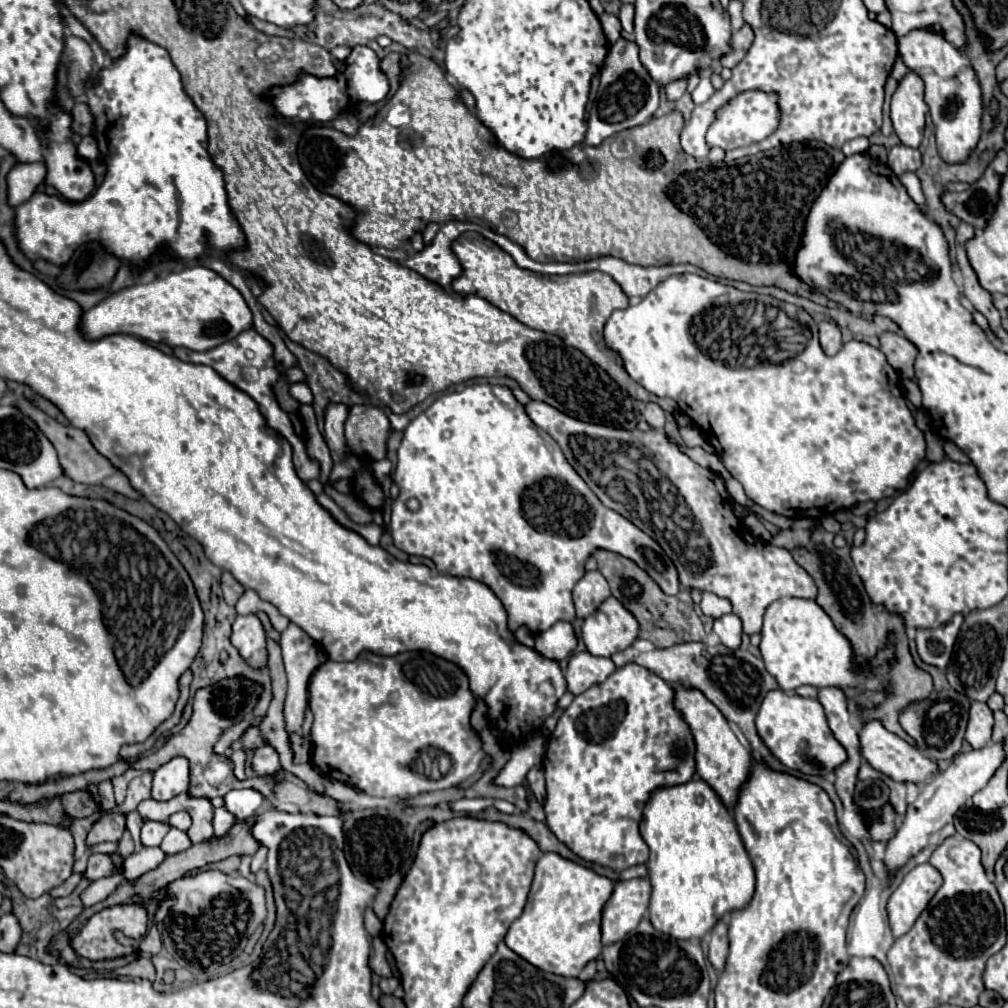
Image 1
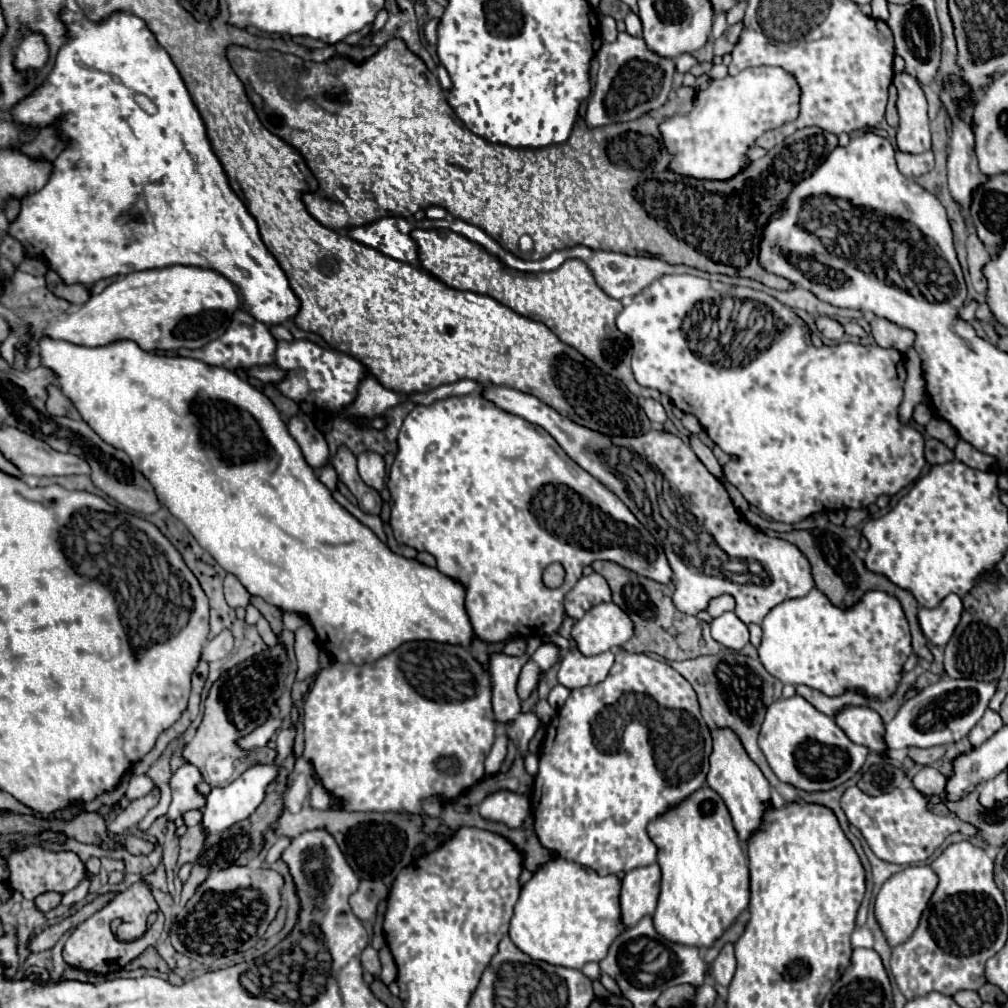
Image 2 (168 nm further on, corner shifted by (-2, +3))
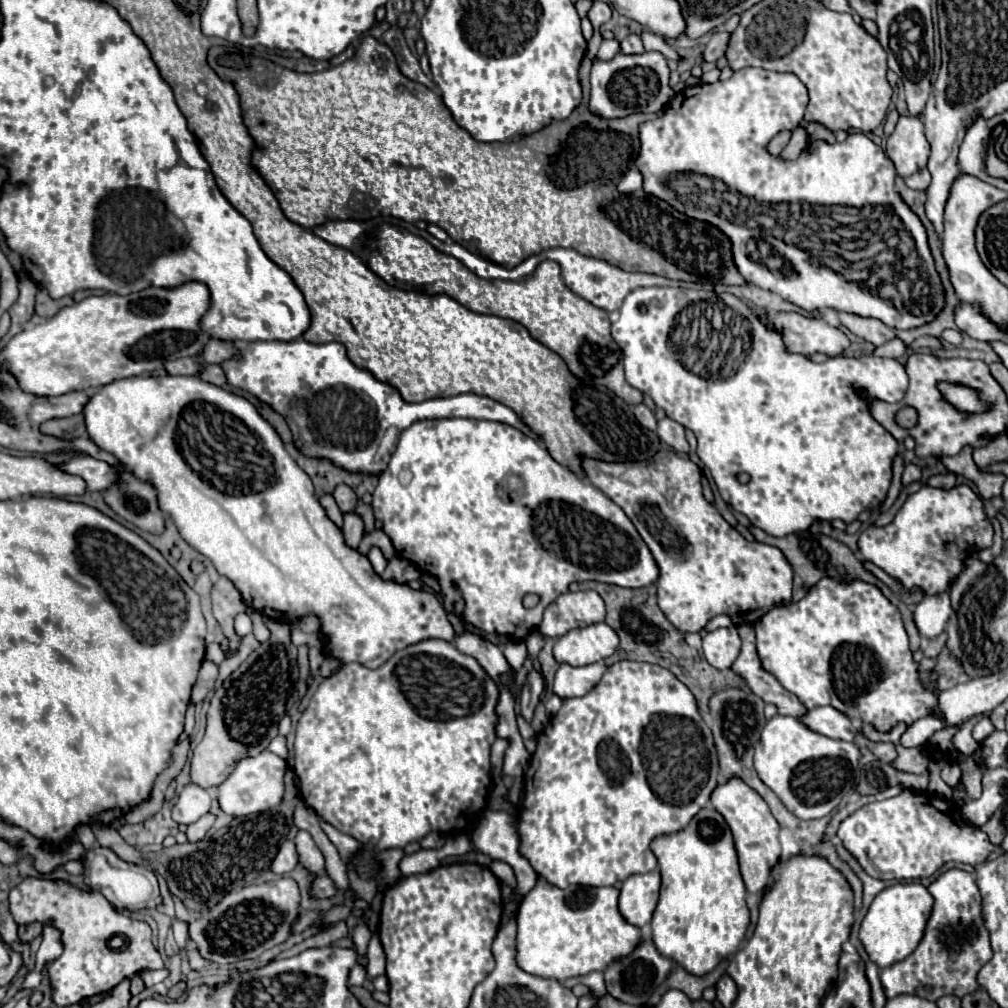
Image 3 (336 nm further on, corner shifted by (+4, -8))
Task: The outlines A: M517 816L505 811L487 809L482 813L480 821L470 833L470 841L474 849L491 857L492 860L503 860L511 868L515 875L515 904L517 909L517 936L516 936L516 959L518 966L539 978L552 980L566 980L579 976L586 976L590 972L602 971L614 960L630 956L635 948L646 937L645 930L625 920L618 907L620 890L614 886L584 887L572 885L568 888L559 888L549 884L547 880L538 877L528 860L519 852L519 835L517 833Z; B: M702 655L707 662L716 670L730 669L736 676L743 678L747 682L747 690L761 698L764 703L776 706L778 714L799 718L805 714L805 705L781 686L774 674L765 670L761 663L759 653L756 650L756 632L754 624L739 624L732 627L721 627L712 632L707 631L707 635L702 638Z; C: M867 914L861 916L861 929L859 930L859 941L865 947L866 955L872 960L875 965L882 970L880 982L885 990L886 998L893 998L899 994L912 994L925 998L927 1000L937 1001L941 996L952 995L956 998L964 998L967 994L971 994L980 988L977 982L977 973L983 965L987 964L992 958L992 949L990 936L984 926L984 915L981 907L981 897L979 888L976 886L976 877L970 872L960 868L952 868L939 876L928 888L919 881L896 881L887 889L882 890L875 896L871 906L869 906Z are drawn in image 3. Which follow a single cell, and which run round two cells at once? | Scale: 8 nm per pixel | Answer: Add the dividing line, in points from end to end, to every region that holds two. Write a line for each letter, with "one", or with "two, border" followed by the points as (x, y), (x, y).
A: two, border (538, 877), (534, 886), (519, 905)
B: two, border (736, 626), (736, 632), (741, 644), (730, 668)
C: two, border (928, 888), (933, 902), (930, 916), (920, 941), (911, 953), (882, 970)

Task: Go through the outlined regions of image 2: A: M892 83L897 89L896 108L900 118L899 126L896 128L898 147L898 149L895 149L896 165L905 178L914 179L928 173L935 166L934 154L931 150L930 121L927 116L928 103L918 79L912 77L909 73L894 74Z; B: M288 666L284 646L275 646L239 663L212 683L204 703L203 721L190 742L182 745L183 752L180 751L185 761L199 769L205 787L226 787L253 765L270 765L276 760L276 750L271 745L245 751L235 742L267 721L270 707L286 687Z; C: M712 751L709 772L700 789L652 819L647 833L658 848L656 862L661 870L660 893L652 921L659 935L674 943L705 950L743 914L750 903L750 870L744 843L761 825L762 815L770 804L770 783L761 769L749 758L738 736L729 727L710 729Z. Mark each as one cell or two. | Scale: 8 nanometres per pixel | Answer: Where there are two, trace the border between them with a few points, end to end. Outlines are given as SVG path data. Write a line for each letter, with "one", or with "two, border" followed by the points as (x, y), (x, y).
A: two, border (897, 149), (912, 153), (930, 150)
B: one
C: two, border (705, 782), (724, 802), (733, 828), (743, 843)

